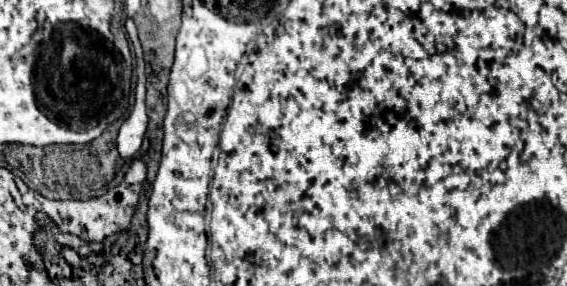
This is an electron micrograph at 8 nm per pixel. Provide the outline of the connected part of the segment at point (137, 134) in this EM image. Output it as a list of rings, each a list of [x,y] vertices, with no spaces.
[[[132,19],[126,21],[126,31],[128,31],[128,39],[134,51],[136,60],[136,88],[135,104],[132,113],[125,117],[120,133],[118,133],[118,151],[124,159],[132,159],[139,151],[144,139],[148,125],[148,116],[146,108],[146,75],[144,53],[139,41],[138,33],[136,33],[136,25],[132,23]]]

